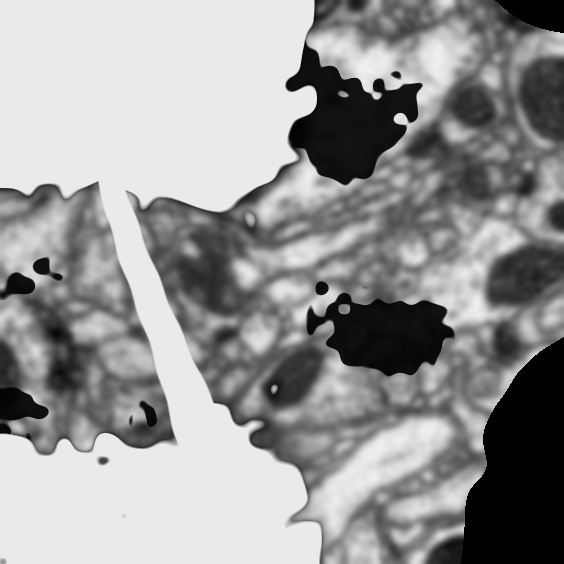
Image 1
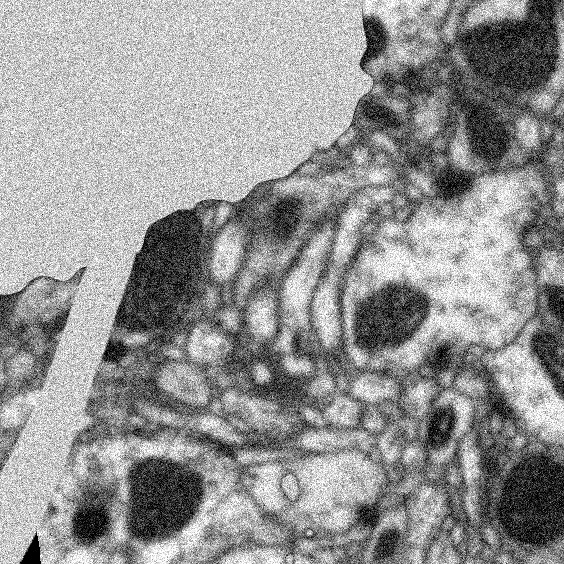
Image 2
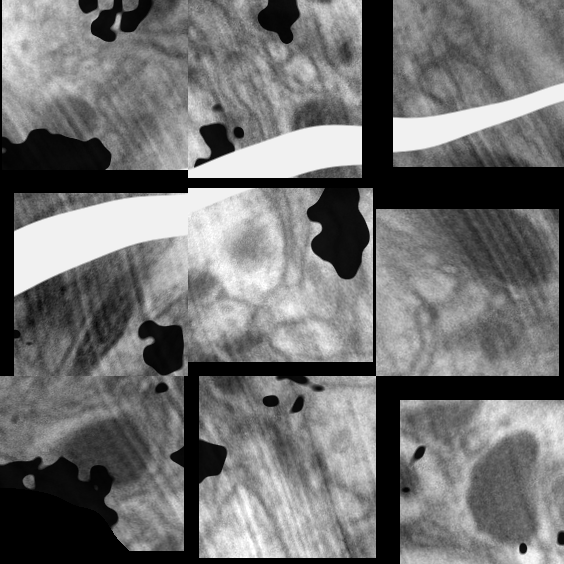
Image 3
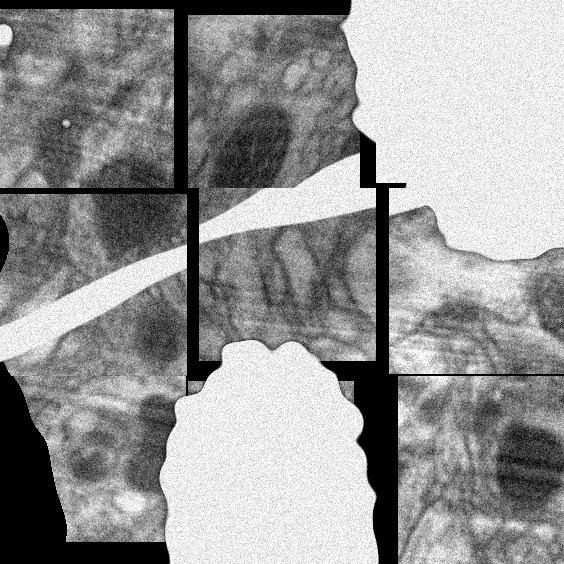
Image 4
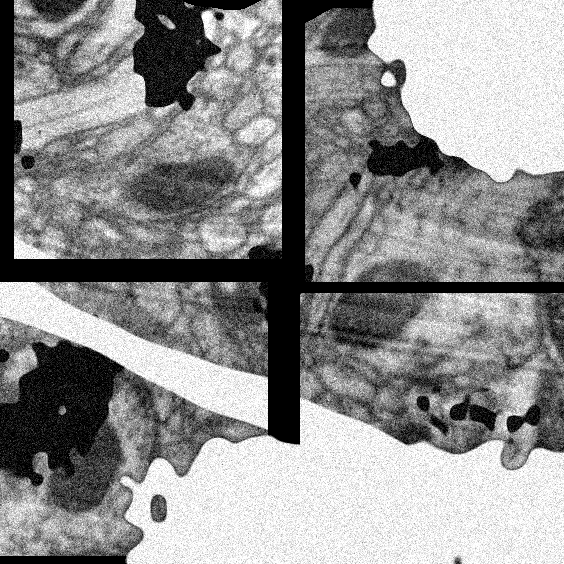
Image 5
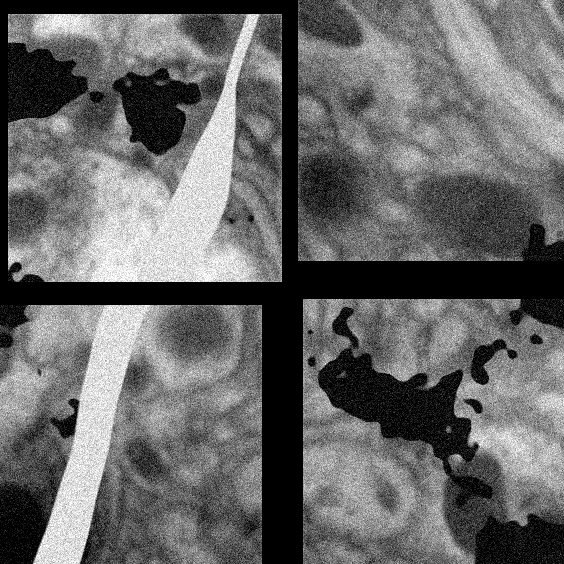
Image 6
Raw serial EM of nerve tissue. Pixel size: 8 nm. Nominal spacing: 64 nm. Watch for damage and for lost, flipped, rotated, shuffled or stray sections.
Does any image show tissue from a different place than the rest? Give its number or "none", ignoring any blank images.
none

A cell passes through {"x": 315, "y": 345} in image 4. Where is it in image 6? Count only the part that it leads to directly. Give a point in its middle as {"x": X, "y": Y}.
{"x": 319, "y": 402}

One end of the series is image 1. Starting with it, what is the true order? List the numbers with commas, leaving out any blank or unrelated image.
1, 5, 2, 6, 3, 4

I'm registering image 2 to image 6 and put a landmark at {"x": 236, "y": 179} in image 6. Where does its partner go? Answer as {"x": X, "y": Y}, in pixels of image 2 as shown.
{"x": 381, "y": 188}

